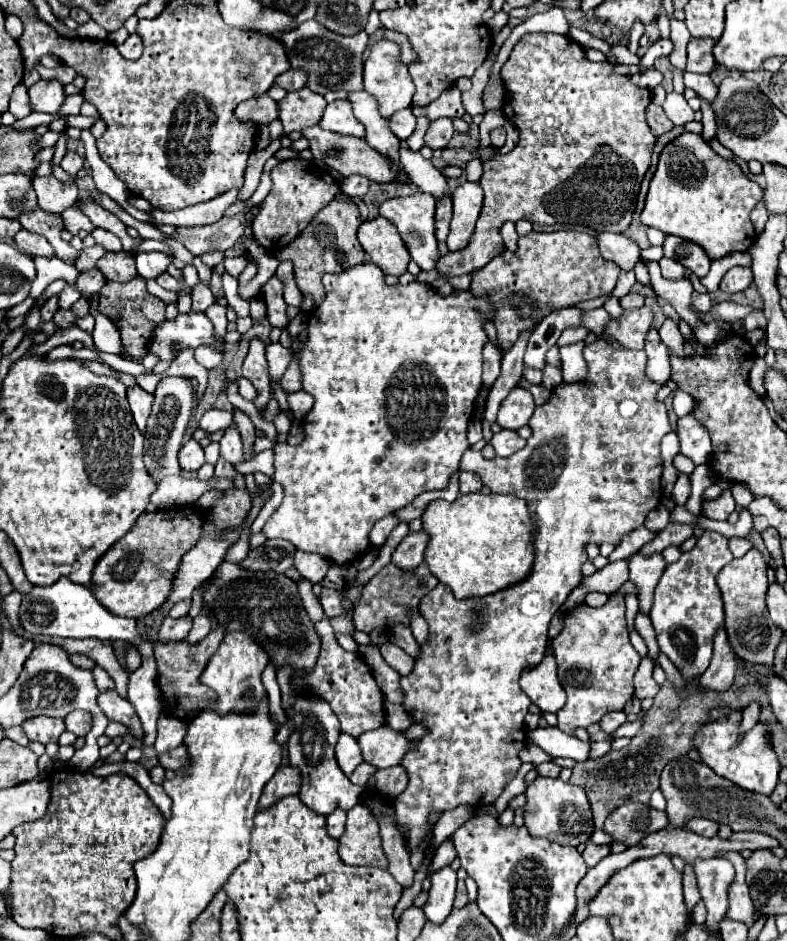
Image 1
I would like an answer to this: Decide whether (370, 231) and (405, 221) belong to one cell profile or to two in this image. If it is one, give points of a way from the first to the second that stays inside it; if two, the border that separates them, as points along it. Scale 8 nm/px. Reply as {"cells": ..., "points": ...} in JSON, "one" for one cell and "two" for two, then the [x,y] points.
{"cells":"two","points":[[380,215],[394,222],[412,259]]}

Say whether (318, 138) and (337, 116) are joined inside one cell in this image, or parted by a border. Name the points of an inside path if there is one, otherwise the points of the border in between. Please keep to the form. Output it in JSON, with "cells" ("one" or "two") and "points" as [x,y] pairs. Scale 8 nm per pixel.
{"cells":"two","points":[[318,125],[322,126],[325,130],[330,130],[331,132],[336,132],[337,134],[344,134],[345,136],[354,136],[357,138],[364,139]]}

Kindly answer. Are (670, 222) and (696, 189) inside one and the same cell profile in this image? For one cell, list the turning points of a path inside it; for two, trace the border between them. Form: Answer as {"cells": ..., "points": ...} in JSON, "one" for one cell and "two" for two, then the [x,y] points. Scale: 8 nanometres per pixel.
{"cells":"one","points":[[689,207]]}

